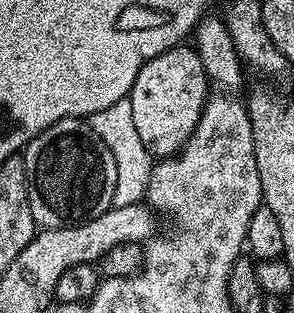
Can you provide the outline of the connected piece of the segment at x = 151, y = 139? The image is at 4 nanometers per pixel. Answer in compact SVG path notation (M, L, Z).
M192 45L173 46L167 52L147 60L147 64L139 68L139 76L135 76L135 84L128 97L143 148L147 148L147 152L157 160L180 153L195 130L210 93L211 79Z

